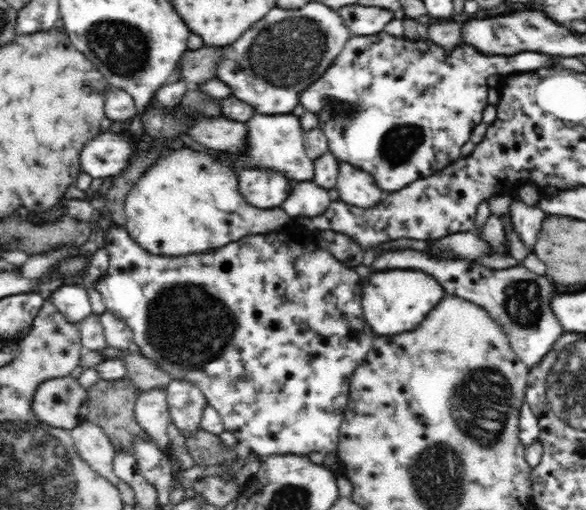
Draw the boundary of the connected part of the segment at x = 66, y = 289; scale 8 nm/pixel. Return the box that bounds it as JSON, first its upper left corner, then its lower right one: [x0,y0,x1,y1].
[48,284,93,325]

